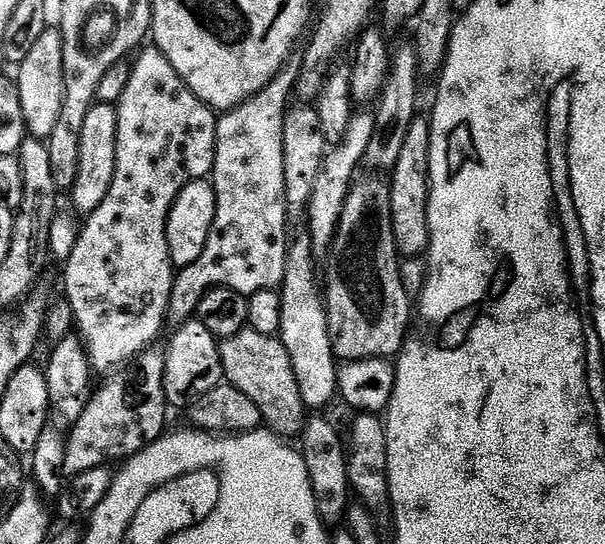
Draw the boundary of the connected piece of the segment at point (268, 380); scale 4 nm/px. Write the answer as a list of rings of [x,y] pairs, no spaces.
[[[243,328],[224,337],[219,351],[223,357],[226,377],[234,385],[256,395],[264,394],[283,414],[304,413],[305,407],[299,391],[299,382],[295,379],[295,369],[291,367],[291,353],[283,345],[282,337],[262,334],[252,328]]]

